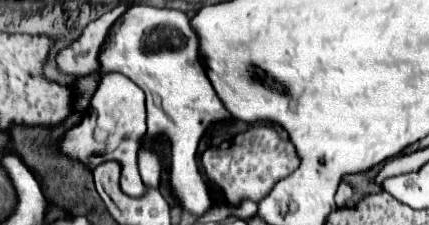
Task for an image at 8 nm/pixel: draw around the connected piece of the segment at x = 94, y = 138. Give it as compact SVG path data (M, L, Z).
M107 72L97 86L81 124L63 136L59 148L65 154L93 154L95 164L101 164L103 160L121 160L121 190L127 196L143 196L145 184L137 170L137 150L145 134L147 126L143 90L127 76L119 72Z

